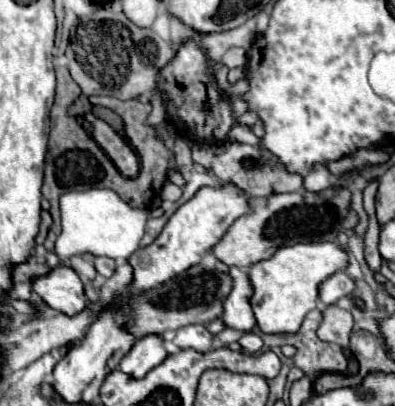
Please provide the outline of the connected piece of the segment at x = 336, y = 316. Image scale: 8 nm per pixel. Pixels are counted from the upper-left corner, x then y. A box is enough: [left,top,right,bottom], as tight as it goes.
[317,304,353,348]

